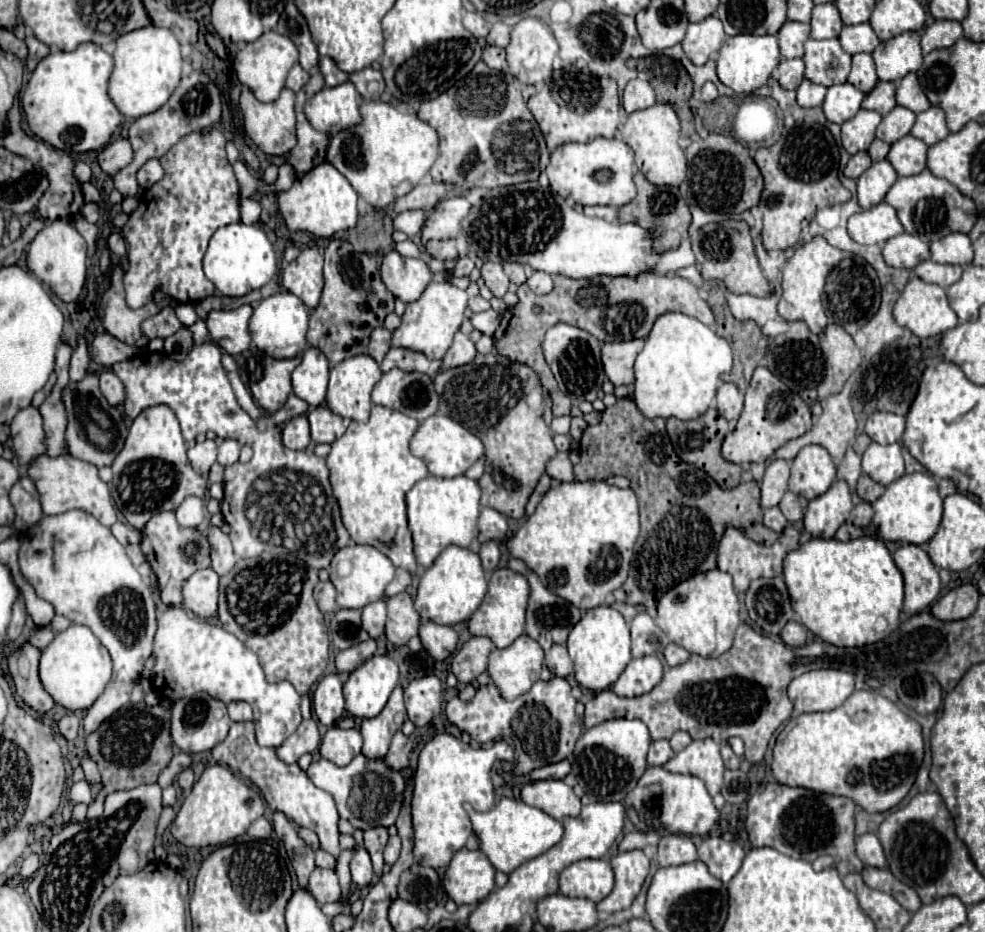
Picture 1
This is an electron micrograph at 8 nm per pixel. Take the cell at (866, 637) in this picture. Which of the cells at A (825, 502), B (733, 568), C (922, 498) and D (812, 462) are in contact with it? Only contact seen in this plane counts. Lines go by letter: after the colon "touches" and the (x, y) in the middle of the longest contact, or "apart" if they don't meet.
A: touches (821, 537)
B: touches (785, 556)
C: touches (880, 539)
D: apart

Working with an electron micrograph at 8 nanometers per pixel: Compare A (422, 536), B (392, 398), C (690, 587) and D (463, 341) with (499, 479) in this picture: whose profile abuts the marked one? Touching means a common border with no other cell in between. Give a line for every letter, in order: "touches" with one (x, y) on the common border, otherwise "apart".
A: touches (480, 493)
B: touches (437, 395)
C: apart
D: touches (460, 365)

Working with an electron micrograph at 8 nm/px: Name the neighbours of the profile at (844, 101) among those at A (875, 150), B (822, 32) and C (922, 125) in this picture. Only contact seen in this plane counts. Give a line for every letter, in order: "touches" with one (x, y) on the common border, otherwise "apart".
A: apart
B: apart
C: apart

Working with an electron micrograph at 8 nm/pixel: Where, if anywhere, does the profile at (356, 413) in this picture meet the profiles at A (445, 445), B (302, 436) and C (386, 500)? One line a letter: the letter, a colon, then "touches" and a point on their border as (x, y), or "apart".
A: apart
B: apart
C: touches (362, 421)

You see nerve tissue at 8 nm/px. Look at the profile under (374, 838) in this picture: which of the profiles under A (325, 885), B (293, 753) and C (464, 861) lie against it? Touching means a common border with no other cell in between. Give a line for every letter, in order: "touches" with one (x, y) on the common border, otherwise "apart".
A: apart
B: apart
C: apart

